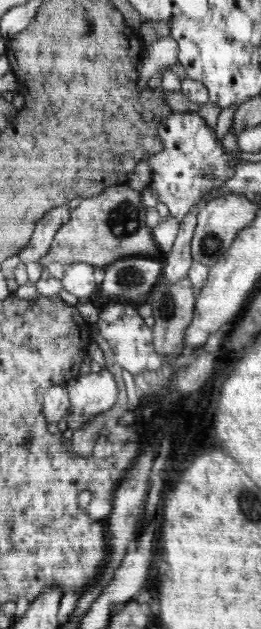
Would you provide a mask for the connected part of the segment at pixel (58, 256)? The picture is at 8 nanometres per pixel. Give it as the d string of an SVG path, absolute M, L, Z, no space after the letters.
M111 181L99 195L83 198L70 212L70 221L57 230L50 250L38 262L43 267L53 261L64 266L85 262L93 267L106 267L125 257L151 257L162 260L152 229L146 224L146 213L143 203L139 200L139 191L127 183Z

